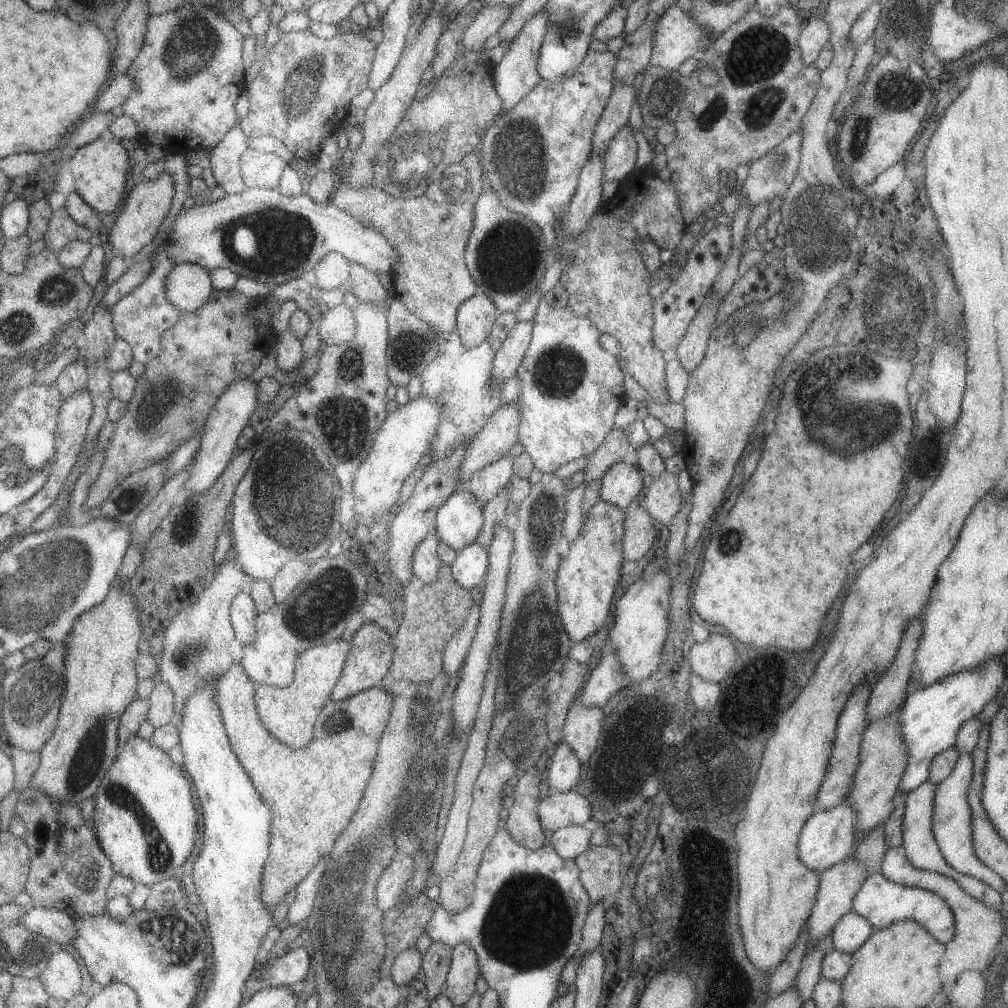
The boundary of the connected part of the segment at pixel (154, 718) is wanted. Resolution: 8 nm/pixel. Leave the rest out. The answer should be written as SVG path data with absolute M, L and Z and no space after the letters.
M157 682L153 686L153 690L147 696L147 714L145 714L145 722L155 728L161 728L165 724L171 724L171 716L175 712L175 702L173 702L173 694L169 690L167 684Z

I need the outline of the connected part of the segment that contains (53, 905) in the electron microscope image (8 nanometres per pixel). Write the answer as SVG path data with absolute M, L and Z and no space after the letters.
M23 790L15 808L13 818L19 818L27 828L27 848L31 868L23 894L29 898L29 906L41 906L65 912L71 920L85 914L107 912L105 892L109 888L115 870L109 858L99 850L95 836L81 820L81 810L75 806L51 806L45 798L33 790Z

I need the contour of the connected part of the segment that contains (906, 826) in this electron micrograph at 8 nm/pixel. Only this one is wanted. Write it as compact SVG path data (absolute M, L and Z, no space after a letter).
M923 782L919 784L913 792L907 794L907 800L905 800L905 808L903 808L903 820L901 820L901 848L905 852L905 858L907 862L917 868L917 870L925 870L925 872L933 872L933 874L941 874L945 878L951 878L967 896L983 902L987 908L991 910L997 910L999 904L1001 904L1001 894L989 886L985 886L983 882L977 882L975 878L969 878L965 874L959 874L955 872L941 856L937 844L935 844L935 838L933 838L933 832L931 832L931 818L933 818L933 798L935 798L935 788L931 782Z

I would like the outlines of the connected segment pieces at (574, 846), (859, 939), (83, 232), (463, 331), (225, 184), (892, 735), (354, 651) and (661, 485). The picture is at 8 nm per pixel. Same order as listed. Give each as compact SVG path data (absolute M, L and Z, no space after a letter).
M563 826L555 832L551 832L547 838L547 842L553 846L555 854L563 860L573 860L575 856L579 856L581 852L585 852L591 846L589 840L591 832L587 830L587 826Z
M847 912L843 918L839 918L835 928L831 930L829 942L833 950L853 954L855 950L859 950L863 942L867 942L867 938L871 938L873 932L875 932L873 926L865 918L857 916L855 912Z
M55 210L49 218L49 224L47 224L47 232L43 236L43 242L45 242L45 248L55 254L57 250L61 250L67 242L71 240L81 240L81 242L89 242L91 240L91 232L79 224L75 224L67 214L65 210Z
M475 294L467 298L457 310L457 336L465 348L475 348L485 342L493 330L499 312L487 294Z
M233 126L223 140L209 150L209 168L213 172L215 184L221 186L225 194L241 194L247 190L239 174L239 158L245 150L247 136L239 130L239 126Z
M899 710L891 716L877 720L869 724L861 738L861 750L859 750L859 764L855 768L851 786L847 790L847 796L841 804L847 804L855 812L855 848L865 836L877 828L883 826L883 822L889 818L893 810L893 798L897 794L899 782L903 778L903 770L907 764L905 746L899 736L899 726L895 722Z
M365 624L361 626L349 640L349 654L345 658L345 666L339 674L339 680L337 684L333 686L331 694L329 694L329 700L331 702L341 702L341 700L347 700L363 690L369 690L369 688L379 688L383 676L387 674L389 670L389 664L391 664L391 656L393 656L393 638L391 638L391 632L387 630L381 630L377 628L375 624Z
M665 472L645 488L645 494L639 502L639 508L655 522L657 528L669 526L669 522L681 510L681 498L675 488L675 478L677 476Z

